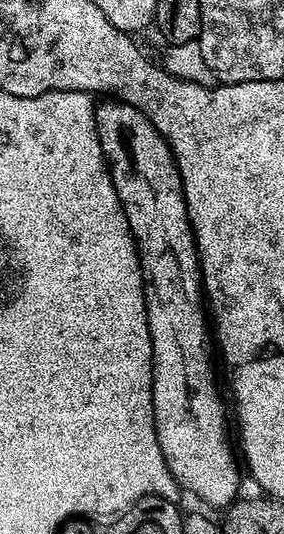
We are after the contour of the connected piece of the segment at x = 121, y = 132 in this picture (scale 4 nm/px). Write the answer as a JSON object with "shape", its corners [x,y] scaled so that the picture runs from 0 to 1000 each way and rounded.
{"shape":[[[426,189],[373,191],[387,193],[349,191],[335,199],[331,225],[359,290],[387,315],[387,330],[423,369],[423,384],[451,406],[472,453],[486,457],[486,487],[500,498],[500,524],[514,536],[514,584],[542,670],[542,820],[556,824],[577,848],[577,863],[630,914],[655,918],[658,912],[690,933],[715,934],[771,953],[792,953],[842,933],[838,910],[852,904],[856,884],[845,880],[845,860],[817,828],[817,792],[813,787],[810,792],[796,787],[803,755],[799,749],[796,755],[782,749],[782,732],[768,727],[768,702],[754,697],[750,676],[739,674],[739,663],[757,663],[761,642],[746,633],[746,605],[732,596],[732,577],[711,551],[697,464],[683,453],[683,440],[669,434],[627,311],[599,287],[599,270],[577,264],[577,257],[563,257],[535,227],[521,227],[521,219],[507,219],[507,212],[493,212],[486,200]]]}

